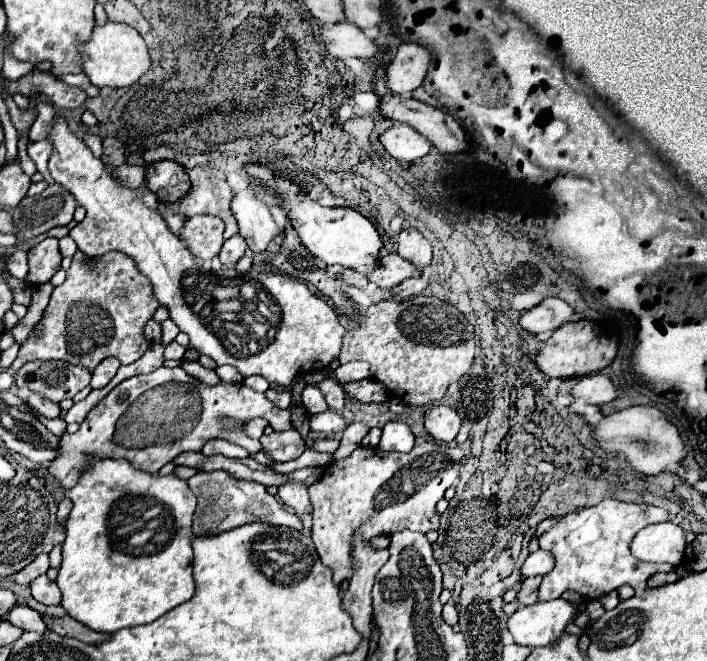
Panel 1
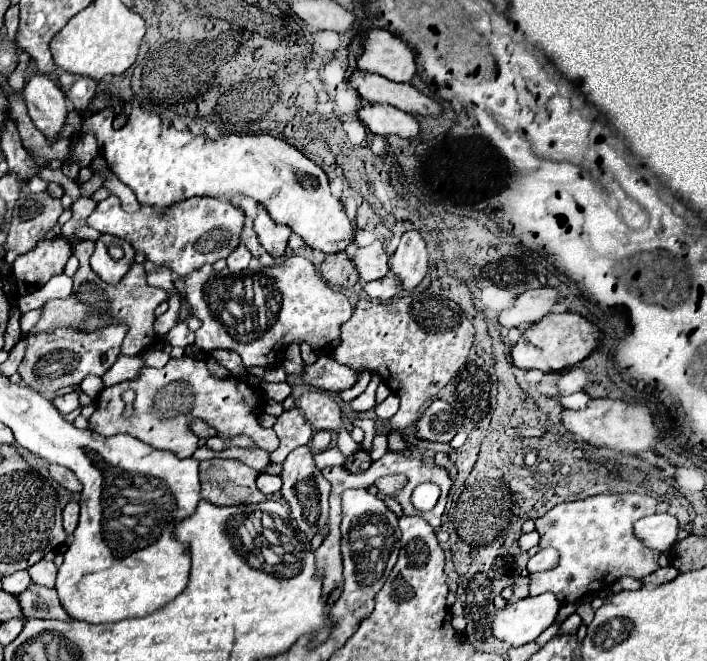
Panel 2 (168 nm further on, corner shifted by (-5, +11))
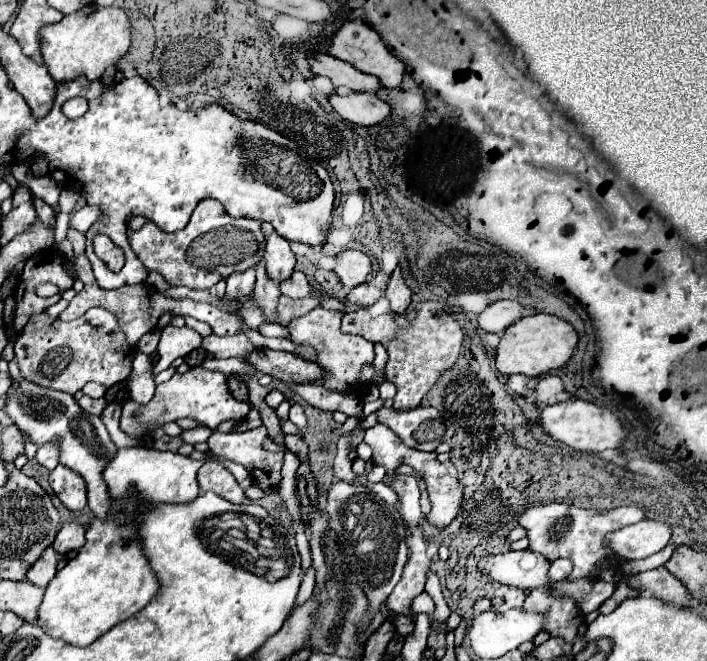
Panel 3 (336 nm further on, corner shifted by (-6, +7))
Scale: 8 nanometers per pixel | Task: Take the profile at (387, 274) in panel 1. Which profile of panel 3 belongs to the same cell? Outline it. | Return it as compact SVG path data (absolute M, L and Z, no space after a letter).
M345 250L339 254L335 274L347 288L355 288L363 282L373 280L373 262L369 254L361 250Z

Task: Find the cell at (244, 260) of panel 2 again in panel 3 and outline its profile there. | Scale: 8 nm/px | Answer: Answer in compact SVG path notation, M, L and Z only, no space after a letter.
M247 268L243 272L233 272L227 278L227 296L231 296L231 298L251 296L253 286L255 286L255 270L253 268Z

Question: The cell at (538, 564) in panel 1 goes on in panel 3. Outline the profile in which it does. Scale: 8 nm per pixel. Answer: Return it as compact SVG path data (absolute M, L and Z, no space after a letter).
M559 558L559 560L553 560L553 562L551 562L547 576L549 576L549 580L559 582L559 580L567 578L569 572L571 572L571 562L569 562L567 558Z

